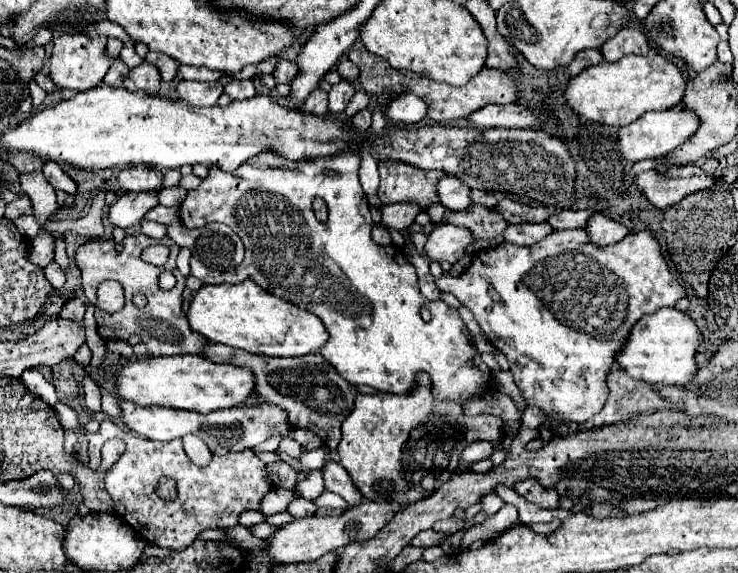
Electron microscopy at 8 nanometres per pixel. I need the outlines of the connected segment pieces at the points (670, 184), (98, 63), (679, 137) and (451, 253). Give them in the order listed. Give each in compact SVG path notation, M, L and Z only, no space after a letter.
M680 165L670 167L664 173L646 171L636 177L642 193L660 209L668 209L674 203L682 201L686 195L708 189L716 183L714 175L706 175L696 165Z
M80 33L78 35L58 37L54 41L54 49L52 49L52 55L50 55L50 77L52 77L52 81L58 87L62 87L62 89L78 89L78 91L86 91L86 89L92 89L92 87L100 85L104 75L106 75L106 71L114 63L114 59L104 55L104 49L106 49L106 37L92 37L92 39L88 39L86 35L80 35Z
M666 109L660 113L646 113L642 119L626 125L620 129L620 145L624 147L624 157L628 161L642 161L642 159L654 159L654 157L664 157L670 151L674 151L678 145L688 141L700 125L698 115L688 109Z
M440 223L428 235L424 251L432 261L456 263L462 257L468 243L474 243L474 237L468 229L462 229L450 223Z

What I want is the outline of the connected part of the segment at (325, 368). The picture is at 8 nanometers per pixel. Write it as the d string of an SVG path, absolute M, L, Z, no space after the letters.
M206 343L202 355L214 363L234 363L238 367L252 367L256 375L258 397L264 397L268 403L284 407L290 415L292 427L314 431L326 443L326 447L336 453L336 447L340 443L340 425L350 415L358 391L354 385L344 381L322 355L310 353L290 359L266 359L264 355L234 351L234 347L222 347L218 343Z

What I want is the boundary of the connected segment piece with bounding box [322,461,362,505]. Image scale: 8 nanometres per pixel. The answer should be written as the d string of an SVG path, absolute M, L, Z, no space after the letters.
M334 461L326 463L324 469L322 469L322 473L324 473L324 481L326 481L326 489L328 491L338 493L342 499L348 501L348 505L362 503L360 501L362 499L362 493L354 487L352 479L348 477L346 469L340 463L334 463Z

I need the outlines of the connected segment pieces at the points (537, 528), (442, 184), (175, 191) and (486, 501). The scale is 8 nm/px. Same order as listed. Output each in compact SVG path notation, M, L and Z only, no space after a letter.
M554 519L550 523L535 523L527 526L536 533L549 535L550 533L554 532L561 524L562 522L559 519Z
M444 175L436 183L436 191L438 191L438 201L444 207L448 207L450 211L462 211L462 209L466 209L470 205L470 187L464 185L456 177Z
M179 185L163 188L158 194L158 203L163 206L179 206L187 196L187 191Z
M488 493L488 495L484 495L480 503L482 503L482 509L484 509L486 515L494 515L494 513L498 513L498 511L502 509L502 505L504 505L504 501L502 501L496 493Z

